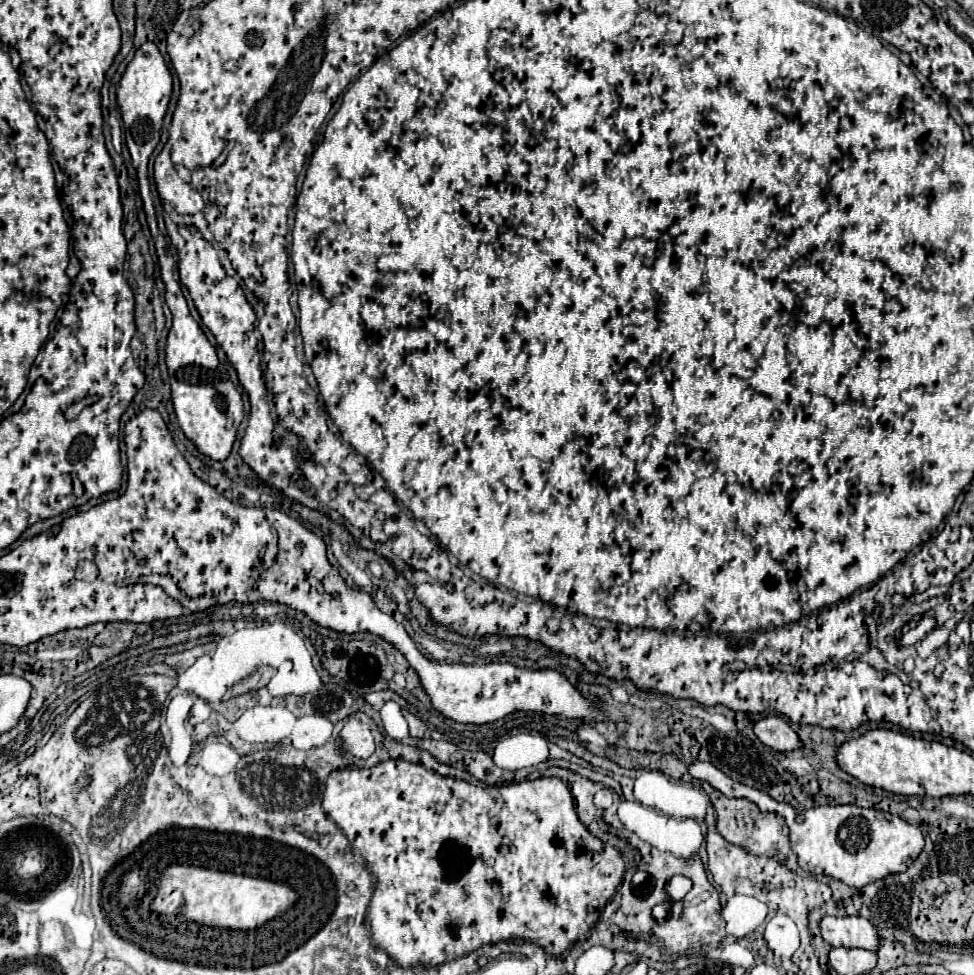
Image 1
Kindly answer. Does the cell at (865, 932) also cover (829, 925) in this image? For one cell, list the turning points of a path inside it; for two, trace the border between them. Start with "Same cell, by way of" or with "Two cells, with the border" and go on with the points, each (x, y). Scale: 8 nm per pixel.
Same cell, by way of (841, 925)

